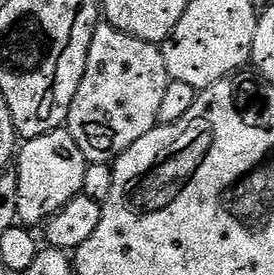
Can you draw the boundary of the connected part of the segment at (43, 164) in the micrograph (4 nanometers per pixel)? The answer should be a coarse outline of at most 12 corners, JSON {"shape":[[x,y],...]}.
{"shape":[[65,128],[16,154],[18,221],[41,226],[81,194],[87,164]]}

